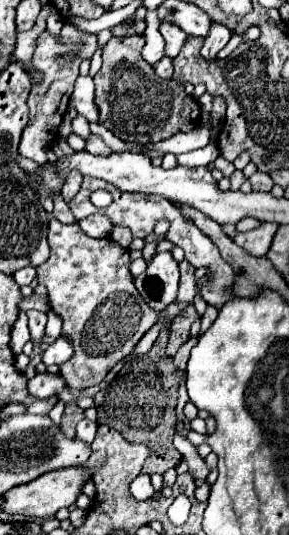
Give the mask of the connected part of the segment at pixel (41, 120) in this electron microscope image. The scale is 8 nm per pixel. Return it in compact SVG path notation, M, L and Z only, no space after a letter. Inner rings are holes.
M63 25L61 37L53 39L47 31L39 37L37 49L33 55L33 67L43 73L43 83L33 85L33 91L29 95L29 123L21 135L19 143L19 153L27 159L33 159L39 165L47 163L47 145L49 145L49 135L57 135L57 127L63 121L63 115L69 107L69 97L73 93L73 83L79 77L79 67L83 59L89 59L97 49L97 37L87 35L79 29L71 29L71 25ZM74 51L75 56L69 65L59 65L57 57L65 53Z

